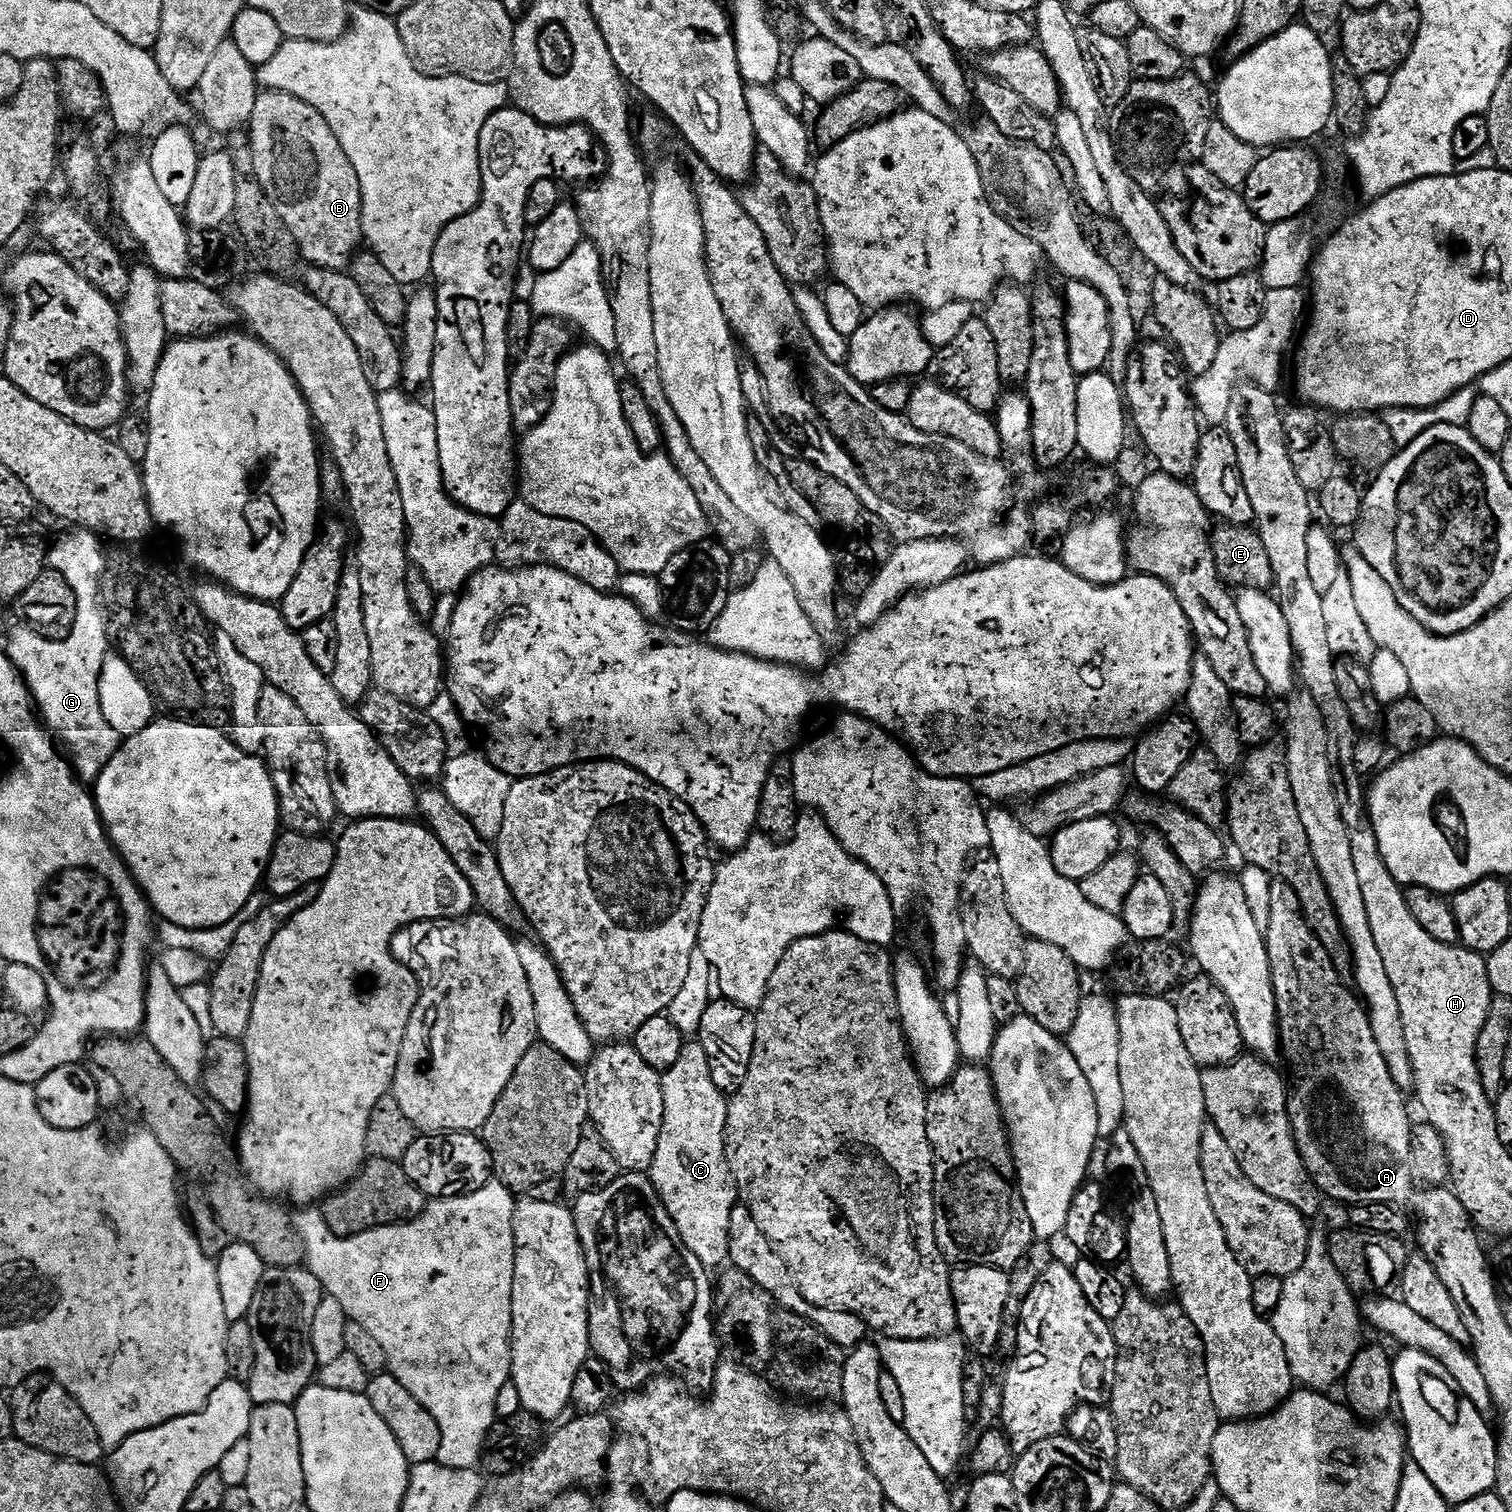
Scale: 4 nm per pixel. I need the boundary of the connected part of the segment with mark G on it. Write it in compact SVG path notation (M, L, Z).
M85 528L68 531L72 532L49 547L47 567L63 574L76 595L76 611L72 616L75 622L70 632L63 640L52 640L38 633L41 631L35 627L21 624L11 632L6 651L27 682L45 727L55 735L60 734L61 745L68 748L77 777L83 783L92 784L122 743L122 737L105 718L100 683L102 666L110 652L107 640L110 630L106 614L104 618L102 612L106 559L103 541L97 533Z

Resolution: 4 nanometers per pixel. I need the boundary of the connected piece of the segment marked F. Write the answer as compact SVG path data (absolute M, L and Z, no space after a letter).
M490 1182L486 1186L482 1186L476 1192L465 1192L463 1196L446 1196L443 1198L433 1199L431 1202L425 1203L424 1213L416 1216L412 1220L406 1220L402 1224L391 1224L390 1226L378 1226L374 1230L366 1230L362 1234L354 1234L353 1236L335 1236L330 1230L330 1226L326 1226L323 1213L315 1207L308 1206L303 1209L304 1212L299 1217L295 1217L294 1223L300 1230L301 1236L304 1238L306 1245L306 1267L312 1271L318 1278L320 1285L324 1287L327 1295L338 1298L338 1302L342 1302L342 1306L346 1310L349 1320L358 1322L358 1326L366 1326L366 1330L370 1330L370 1334L374 1334L374 1339L381 1344L382 1350L386 1350L386 1358L388 1359L387 1371L392 1373L394 1378L398 1378L398 1382L402 1382L402 1386L406 1386L406 1390L410 1390L410 1394L414 1394L418 1398L418 1402L422 1402L422 1406L426 1406L426 1410L430 1410L430 1414L434 1414L434 1418L438 1422L439 1429L442 1430L442 1444L436 1455L437 1463L452 1469L472 1469L480 1464L481 1454L484 1451L485 1439L496 1423L498 1417L496 1414L496 1403L498 1402L498 1394L502 1390L502 1386L506 1386L512 1379L512 1352L511 1352L511 1290L514 1287L514 1266L515 1266L515 1240L514 1226L512 1219L514 1218L514 1210L517 1203L517 1197L511 1188L507 1188L505 1184L499 1182Z

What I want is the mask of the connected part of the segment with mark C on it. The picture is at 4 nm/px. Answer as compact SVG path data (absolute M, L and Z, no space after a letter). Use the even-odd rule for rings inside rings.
M698 1042L682 1044L678 1060L662 1072L660 1085L664 1117L658 1138L658 1150L654 1154L650 1169L652 1184L658 1190L660 1201L666 1206L670 1218L674 1218L674 1226L678 1226L678 1234L690 1254L694 1254L694 1258L698 1258L698 1262L702 1262L705 1268L716 1270L728 1260L730 1214L738 1206L736 1180L728 1169L728 1159L724 1153L728 1100L725 1093L720 1092L718 1086L714 1086L714 1078L710 1078L710 1058L706 1058L706 1050L702 1050Z

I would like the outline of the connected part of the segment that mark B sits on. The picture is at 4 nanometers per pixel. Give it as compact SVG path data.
M264 90L257 95L251 128L258 180L297 239L301 257L320 268L347 269L364 240L364 195L330 122L294 94Z

